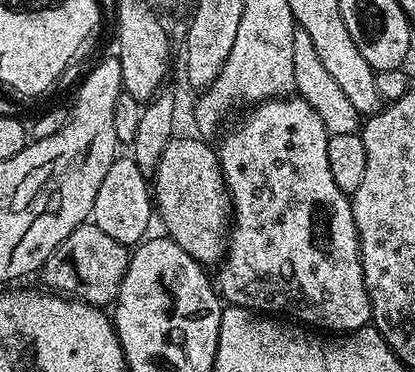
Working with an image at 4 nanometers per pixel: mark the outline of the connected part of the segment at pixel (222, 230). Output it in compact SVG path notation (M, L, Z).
M198 136L171 138L169 147L157 163L153 178L153 205L157 217L163 220L166 236L204 267L215 267L225 256L225 242L229 236L231 192L223 177L219 154Z

